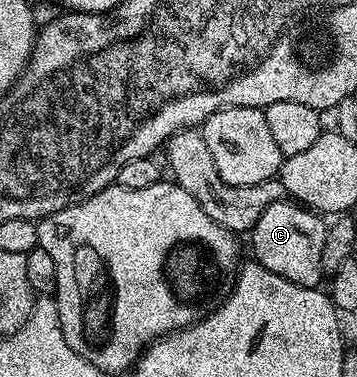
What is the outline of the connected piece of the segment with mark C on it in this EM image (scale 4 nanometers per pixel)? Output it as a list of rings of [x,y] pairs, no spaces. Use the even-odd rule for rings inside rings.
[[[289,199],[276,201],[271,203],[271,207],[267,207],[267,211],[263,211],[263,215],[259,215],[251,231],[252,256],[260,265],[267,267],[267,271],[275,271],[275,275],[283,275],[283,279],[291,279],[291,283],[316,289],[326,276],[323,267],[323,239],[326,228],[326,222],[304,205]]]

